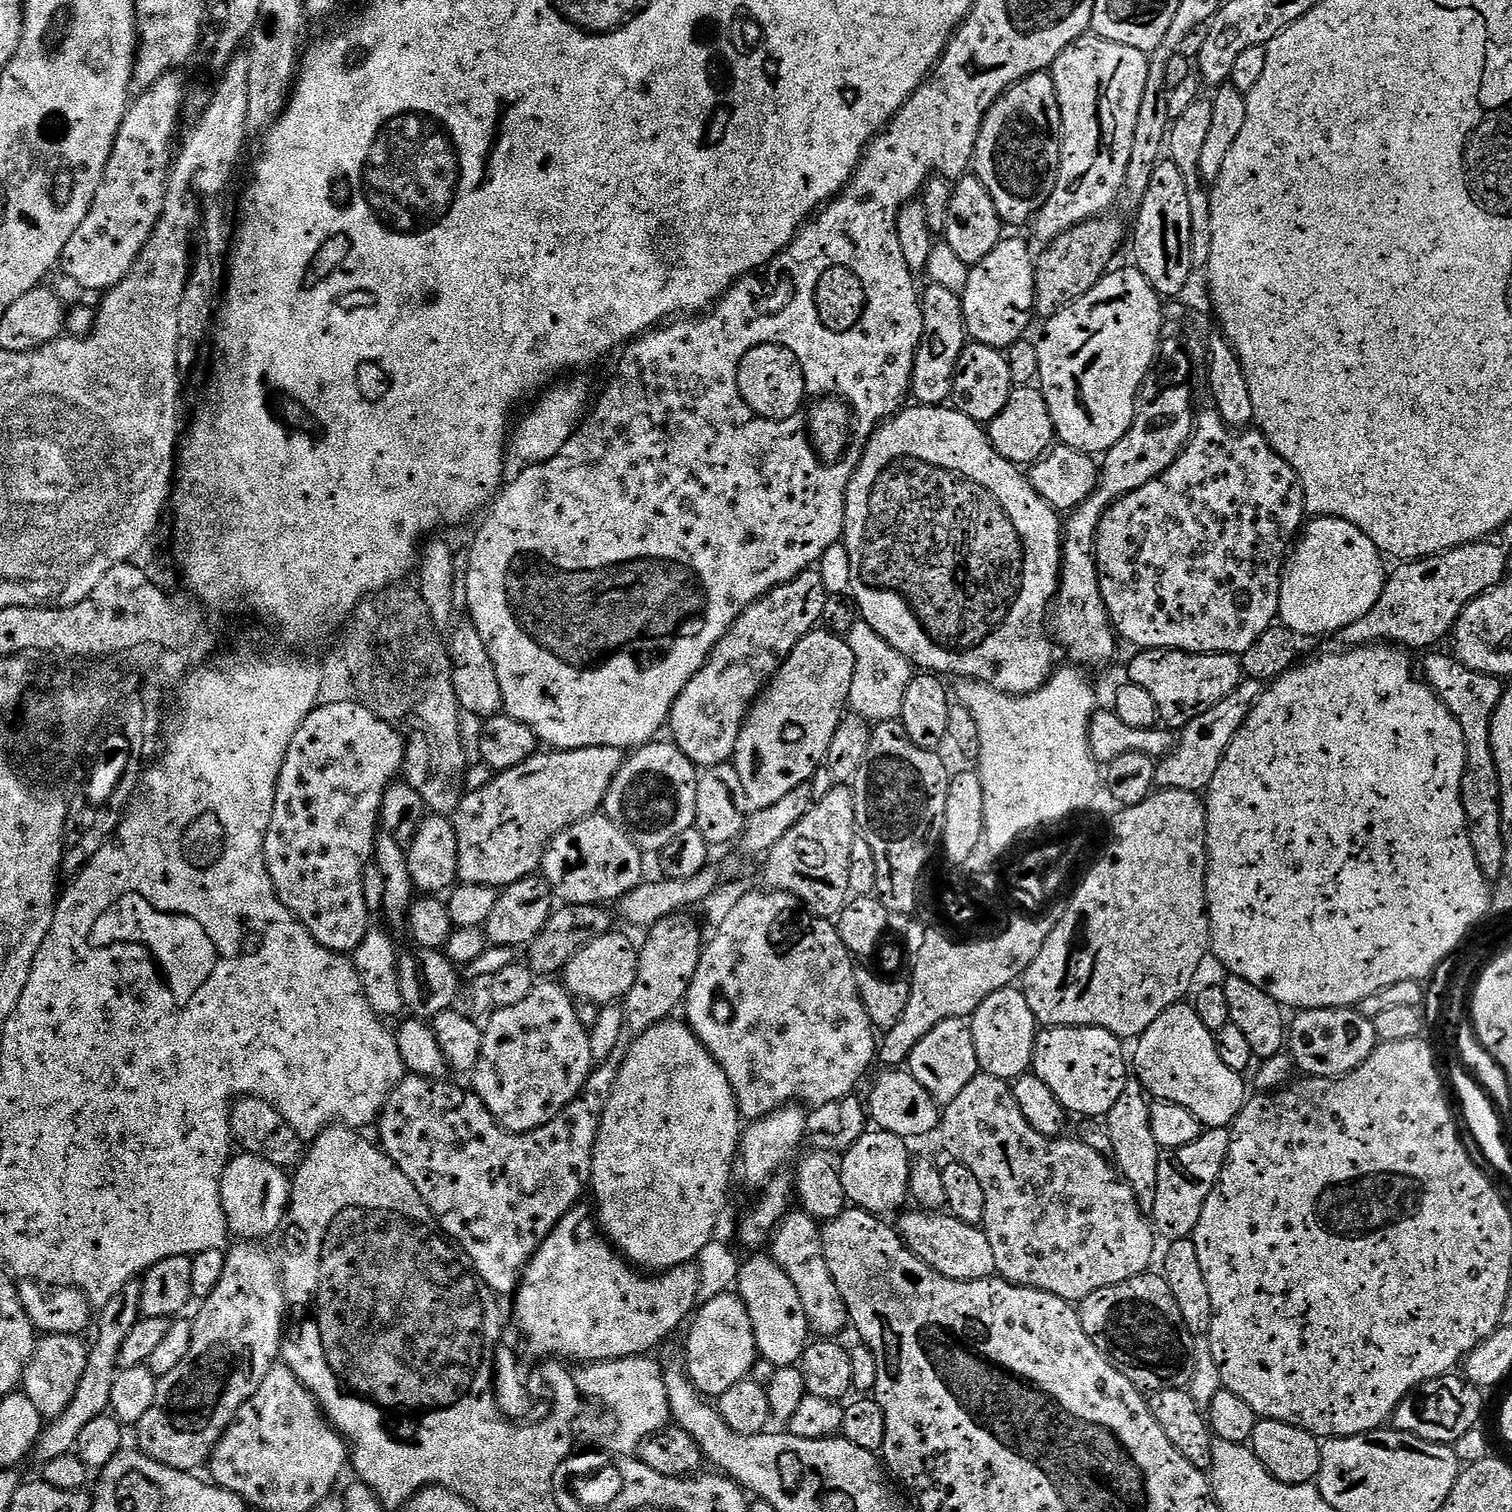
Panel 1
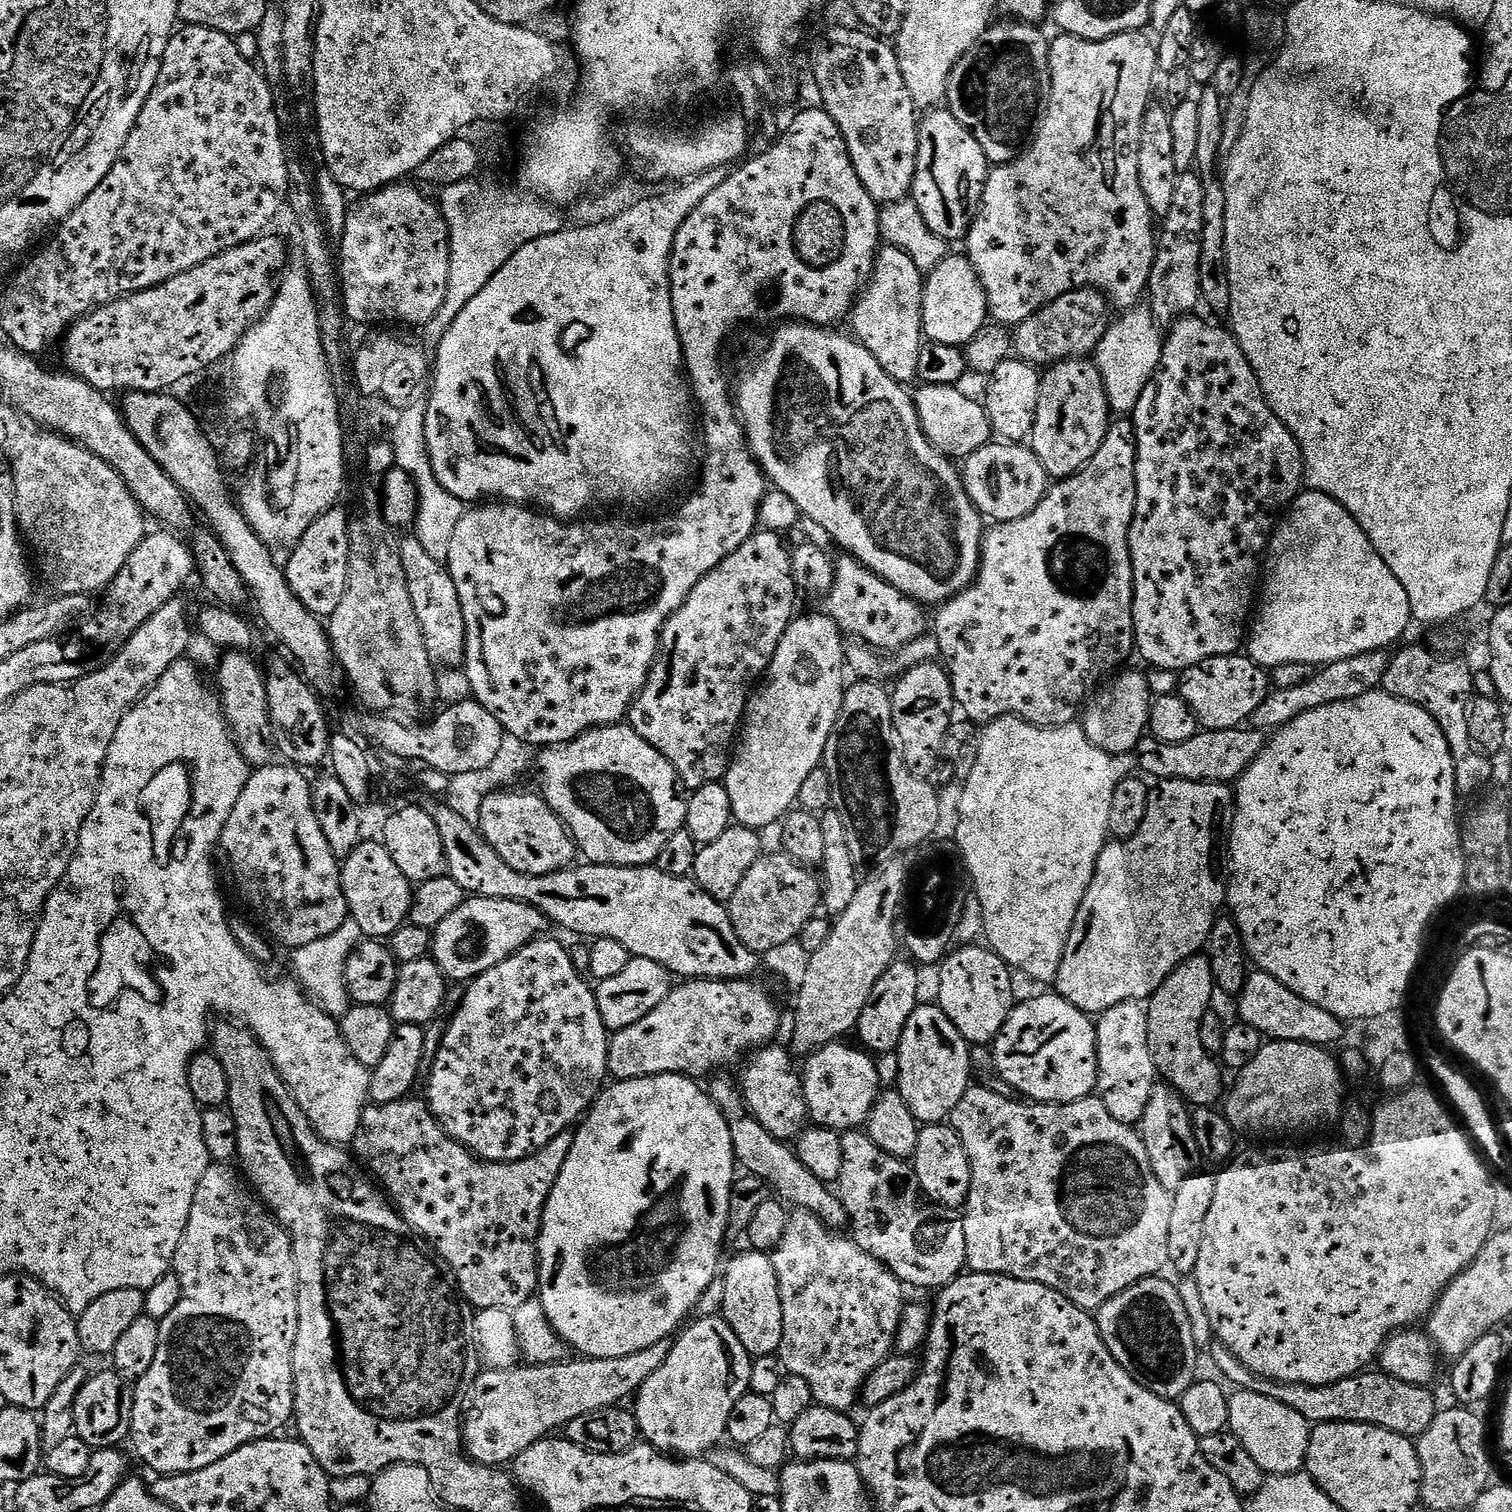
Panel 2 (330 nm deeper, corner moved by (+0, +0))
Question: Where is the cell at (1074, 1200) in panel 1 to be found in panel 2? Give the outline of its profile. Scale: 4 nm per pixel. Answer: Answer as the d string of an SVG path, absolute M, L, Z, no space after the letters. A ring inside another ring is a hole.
M969 1087L950 1117L951 1127L960 1135L960 1141L964 1144L968 1160L972 1164L972 1181L962 1209L966 1230L967 1267L972 1272L1009 1276L1050 1286L1085 1310L1098 1310L1103 1304L1107 1304L1110 1298L1122 1294L1122 1290L1134 1286L1138 1281L1146 1280L1150 1276L1160 1276L1163 1268L1169 1267L1168 1243L1173 1193L1166 1186L1162 1186L1162 1182L1158 1182L1150 1166L1150 1154L1146 1154L1144 1137L1139 1131L1135 1127L1118 1122L1118 1118L1114 1118L1110 1110L1106 1110L1103 1100L1099 1098L1075 1100L1069 1104L1037 1104L1008 1096L1003 1096L992 1088Z

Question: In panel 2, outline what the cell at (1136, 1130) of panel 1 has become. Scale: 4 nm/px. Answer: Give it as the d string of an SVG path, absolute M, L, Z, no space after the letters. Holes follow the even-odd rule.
M1140 1002L1119 1004L1099 1013L1095 1025L1099 1099L1118 1122L1139 1125L1152 1091L1158 1087L1156 1063L1148 1045L1148 1009Z

